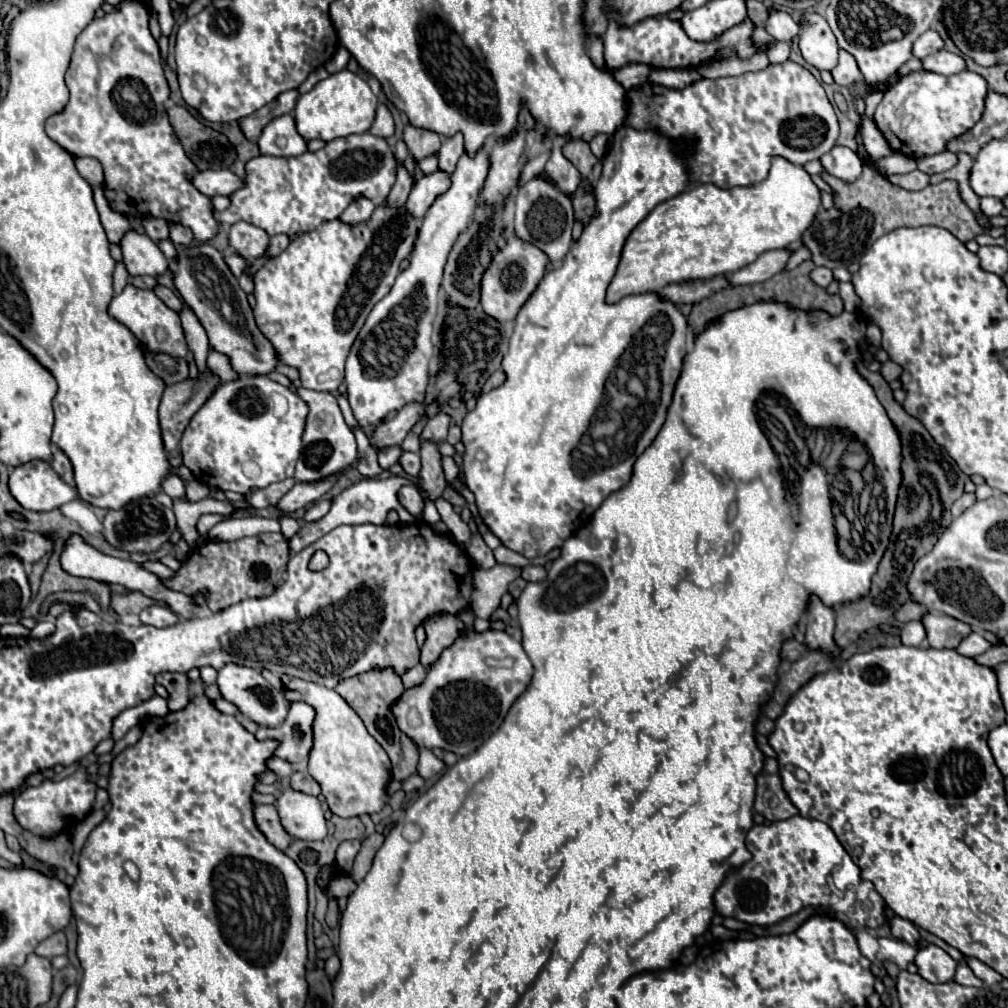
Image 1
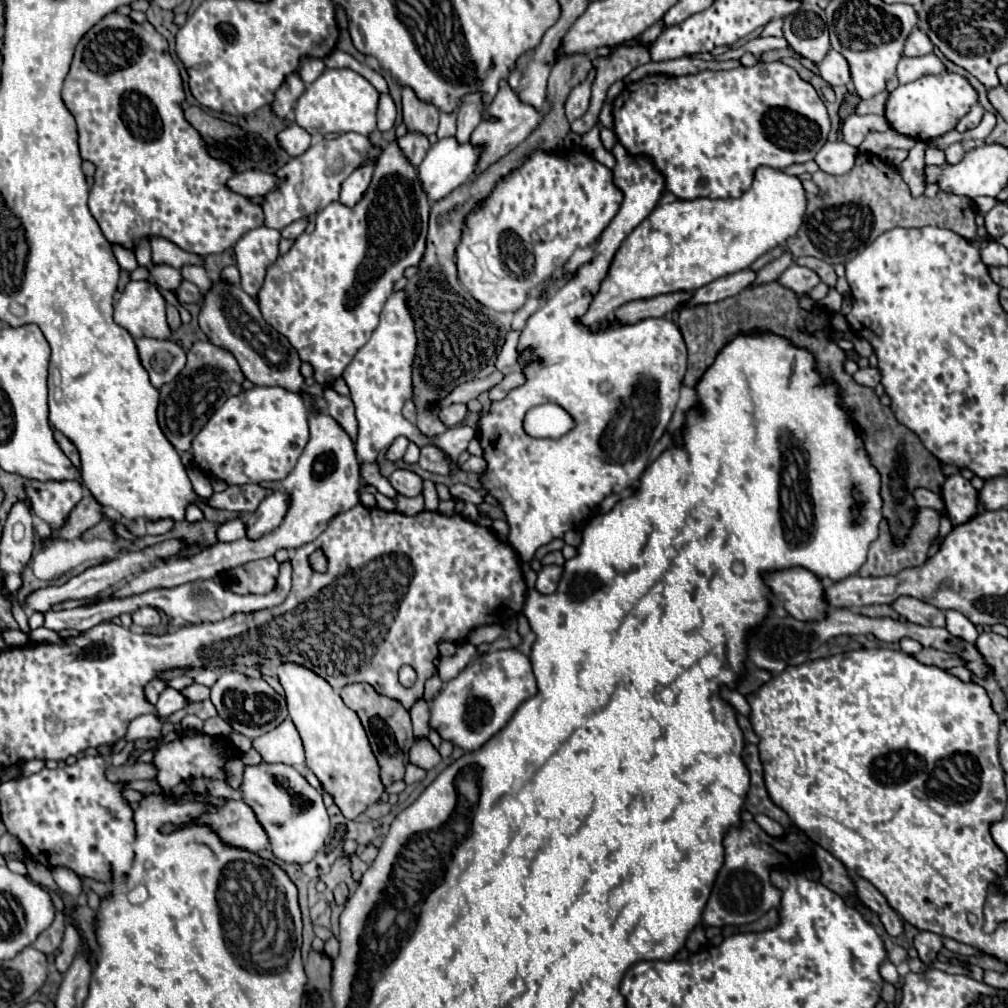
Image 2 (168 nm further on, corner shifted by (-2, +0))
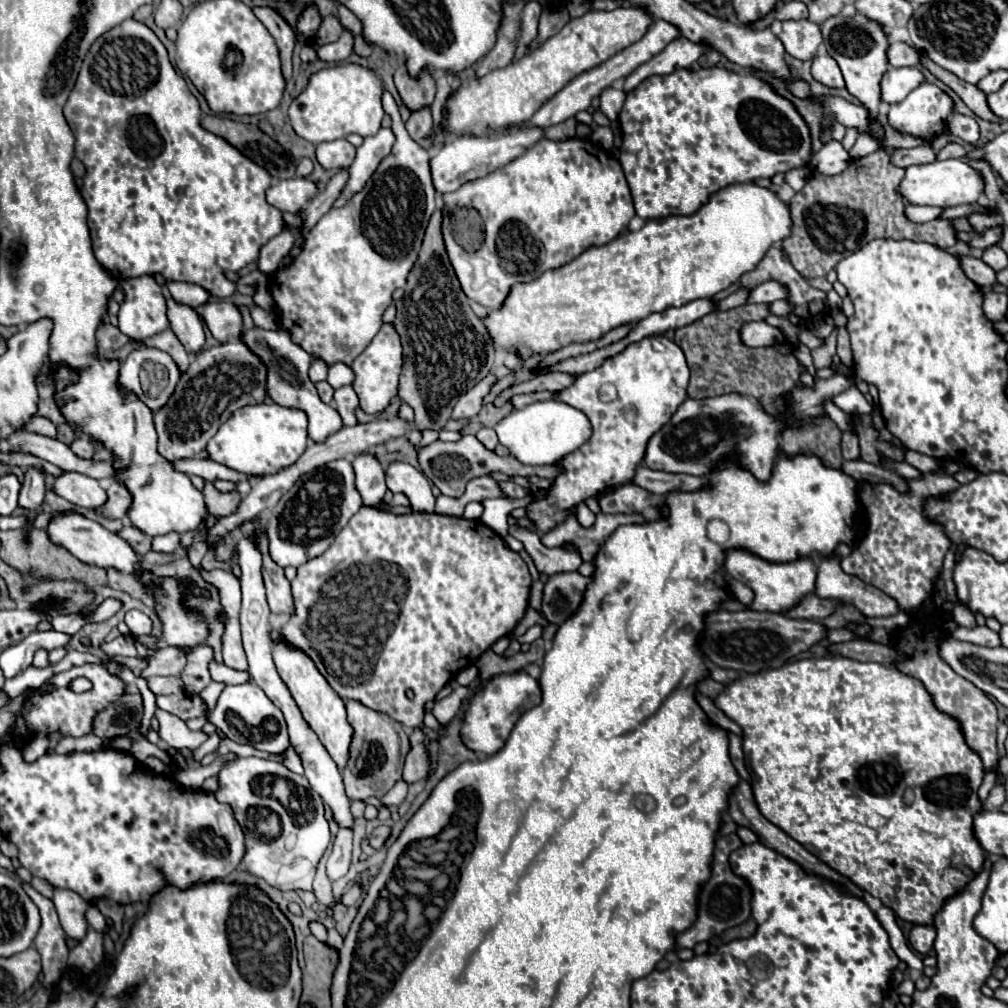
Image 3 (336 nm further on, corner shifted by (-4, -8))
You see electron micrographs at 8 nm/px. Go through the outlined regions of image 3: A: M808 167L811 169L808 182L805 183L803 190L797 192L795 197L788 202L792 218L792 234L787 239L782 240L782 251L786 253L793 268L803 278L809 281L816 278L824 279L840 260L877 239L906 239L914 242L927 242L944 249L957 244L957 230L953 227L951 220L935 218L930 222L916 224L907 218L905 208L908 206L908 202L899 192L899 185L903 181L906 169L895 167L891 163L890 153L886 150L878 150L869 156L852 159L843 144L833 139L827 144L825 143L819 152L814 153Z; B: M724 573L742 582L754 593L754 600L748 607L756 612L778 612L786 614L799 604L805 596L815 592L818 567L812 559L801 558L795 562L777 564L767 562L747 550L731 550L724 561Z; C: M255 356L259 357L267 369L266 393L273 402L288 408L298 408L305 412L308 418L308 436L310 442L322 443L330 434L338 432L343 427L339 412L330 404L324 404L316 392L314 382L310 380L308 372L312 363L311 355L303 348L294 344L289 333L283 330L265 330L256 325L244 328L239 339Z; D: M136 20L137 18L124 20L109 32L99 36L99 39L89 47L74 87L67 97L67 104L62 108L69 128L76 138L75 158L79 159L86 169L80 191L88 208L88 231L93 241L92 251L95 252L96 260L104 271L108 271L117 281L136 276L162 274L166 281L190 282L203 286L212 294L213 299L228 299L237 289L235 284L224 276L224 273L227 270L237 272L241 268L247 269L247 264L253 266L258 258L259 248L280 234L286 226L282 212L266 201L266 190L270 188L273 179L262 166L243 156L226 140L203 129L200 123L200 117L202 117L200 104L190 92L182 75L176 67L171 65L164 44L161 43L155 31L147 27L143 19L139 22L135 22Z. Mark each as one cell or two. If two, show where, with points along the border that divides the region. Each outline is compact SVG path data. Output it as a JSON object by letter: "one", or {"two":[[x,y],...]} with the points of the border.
{"A":{"two":[[852,159],[846,168],[836,175],[822,175],[811,172]]},"B":"one","C":"one","D":"one"}

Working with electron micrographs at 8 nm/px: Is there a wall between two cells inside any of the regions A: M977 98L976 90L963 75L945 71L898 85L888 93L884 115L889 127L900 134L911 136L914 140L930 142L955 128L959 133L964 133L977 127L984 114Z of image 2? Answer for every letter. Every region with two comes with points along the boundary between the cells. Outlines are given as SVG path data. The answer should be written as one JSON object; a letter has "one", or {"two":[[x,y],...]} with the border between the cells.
{"A":{"two":[[977,103],[956,122],[956,127]]}}

